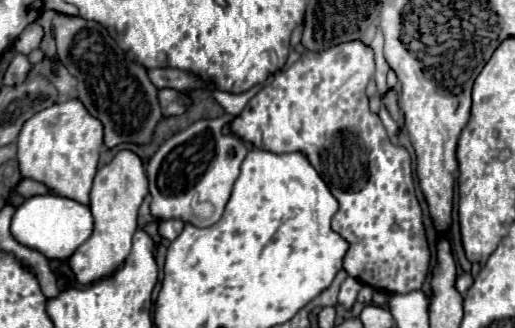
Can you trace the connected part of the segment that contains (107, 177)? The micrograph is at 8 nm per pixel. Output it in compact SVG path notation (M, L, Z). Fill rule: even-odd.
M129 150L119 152L111 164L103 166L93 182L93 198L91 198L91 214L95 220L93 234L73 252L69 258L69 268L75 274L75 280L83 286L89 282L97 282L113 270L117 270L131 252L131 240L137 230L137 214L143 198L147 196L147 176L139 156Z

